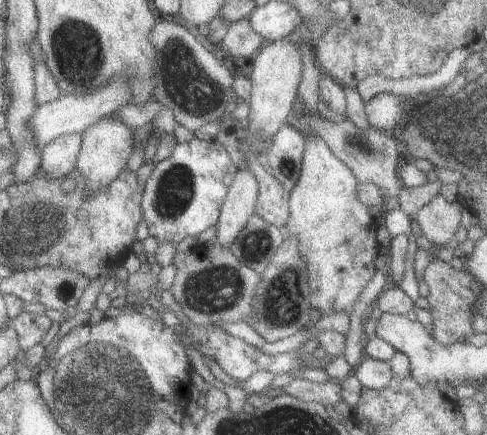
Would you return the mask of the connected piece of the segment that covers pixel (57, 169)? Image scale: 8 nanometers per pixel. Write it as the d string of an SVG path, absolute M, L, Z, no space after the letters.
M83 132L60 136L43 151L43 171L48 178L68 178L77 169L83 151Z

